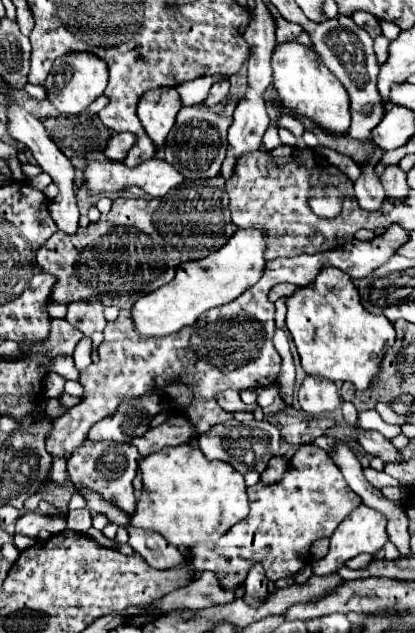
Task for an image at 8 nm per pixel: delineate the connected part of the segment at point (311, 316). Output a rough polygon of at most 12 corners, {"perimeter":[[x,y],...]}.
{"perimeter":[[326,266],[288,298],[306,374],[366,390],[396,332]]}

